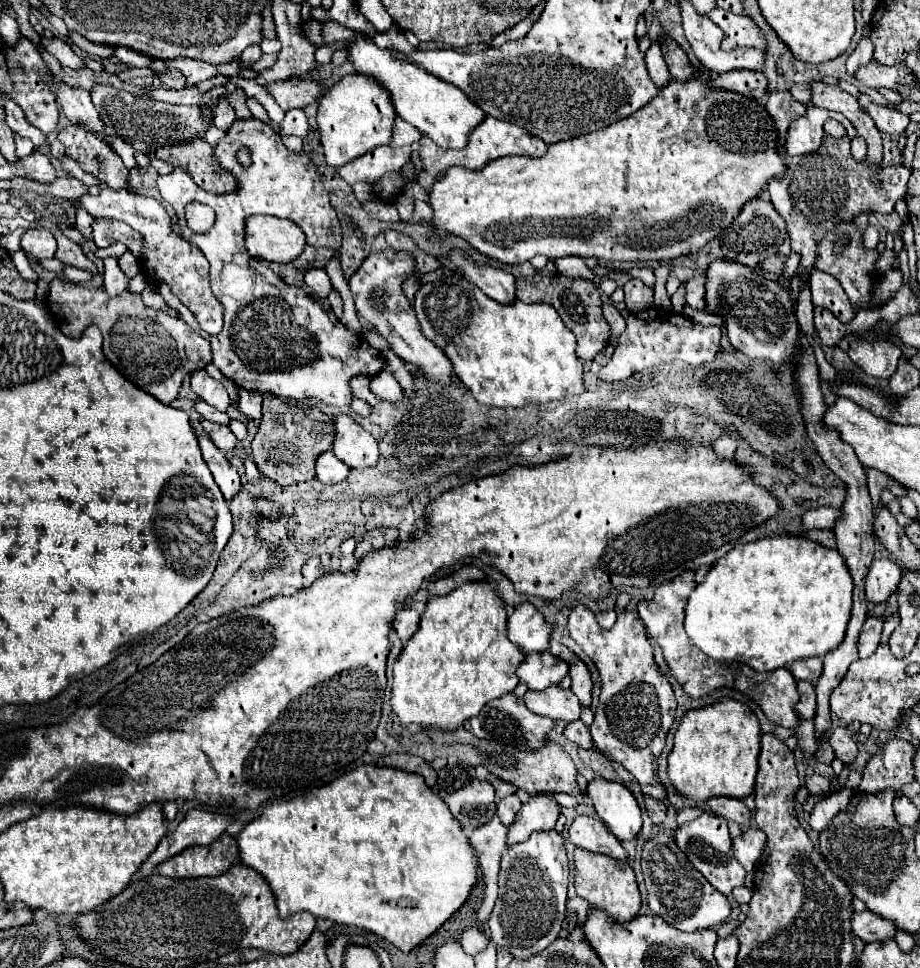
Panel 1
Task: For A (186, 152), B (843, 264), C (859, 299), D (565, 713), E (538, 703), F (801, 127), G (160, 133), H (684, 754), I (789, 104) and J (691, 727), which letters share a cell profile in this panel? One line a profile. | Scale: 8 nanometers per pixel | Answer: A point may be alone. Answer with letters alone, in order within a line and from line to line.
A
B C
D E
F
G
H J
I

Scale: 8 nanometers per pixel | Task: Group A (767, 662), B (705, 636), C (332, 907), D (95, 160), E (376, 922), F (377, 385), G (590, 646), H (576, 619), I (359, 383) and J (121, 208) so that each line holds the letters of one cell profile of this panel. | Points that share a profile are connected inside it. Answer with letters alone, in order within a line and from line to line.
A B
C E
D
F
G H
I
J

